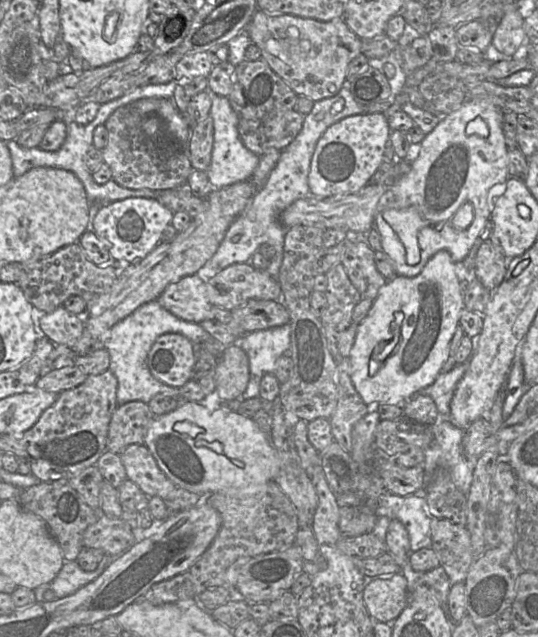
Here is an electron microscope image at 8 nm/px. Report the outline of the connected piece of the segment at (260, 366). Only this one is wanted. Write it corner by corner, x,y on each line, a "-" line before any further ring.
289,324
265,330
245,333
238,344
249,359
249,382
243,399
250,399
260,395
260,381
267,373
274,373
277,360
288,354
291,342

